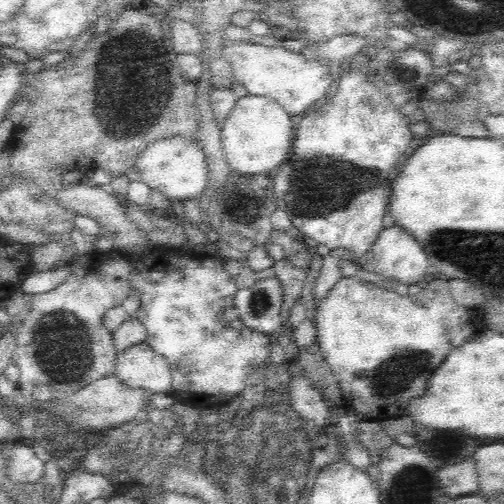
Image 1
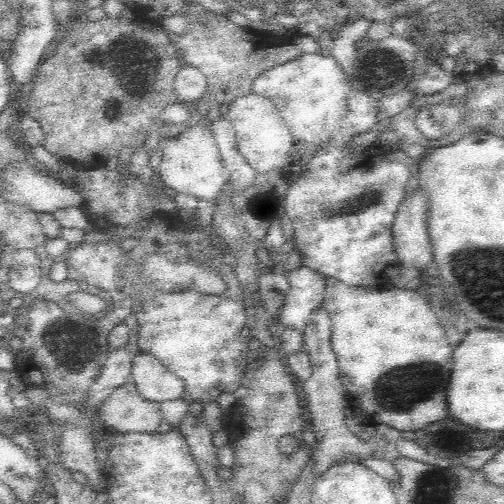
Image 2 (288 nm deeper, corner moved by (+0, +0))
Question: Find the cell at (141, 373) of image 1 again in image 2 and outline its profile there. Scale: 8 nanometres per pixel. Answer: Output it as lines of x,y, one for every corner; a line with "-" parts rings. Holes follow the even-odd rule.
140,352
136,354
132,364
132,382
136,384
142,398
158,404
182,398
186,386
156,356

